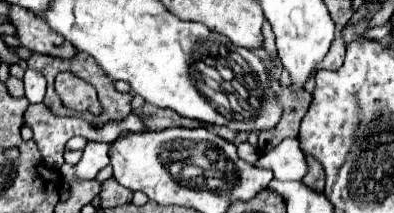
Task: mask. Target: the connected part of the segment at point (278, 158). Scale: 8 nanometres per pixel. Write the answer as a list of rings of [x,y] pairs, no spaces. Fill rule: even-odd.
[[[287,138],[277,144],[259,158],[257,166],[269,168],[277,180],[301,180],[307,174],[305,154],[297,138]]]

